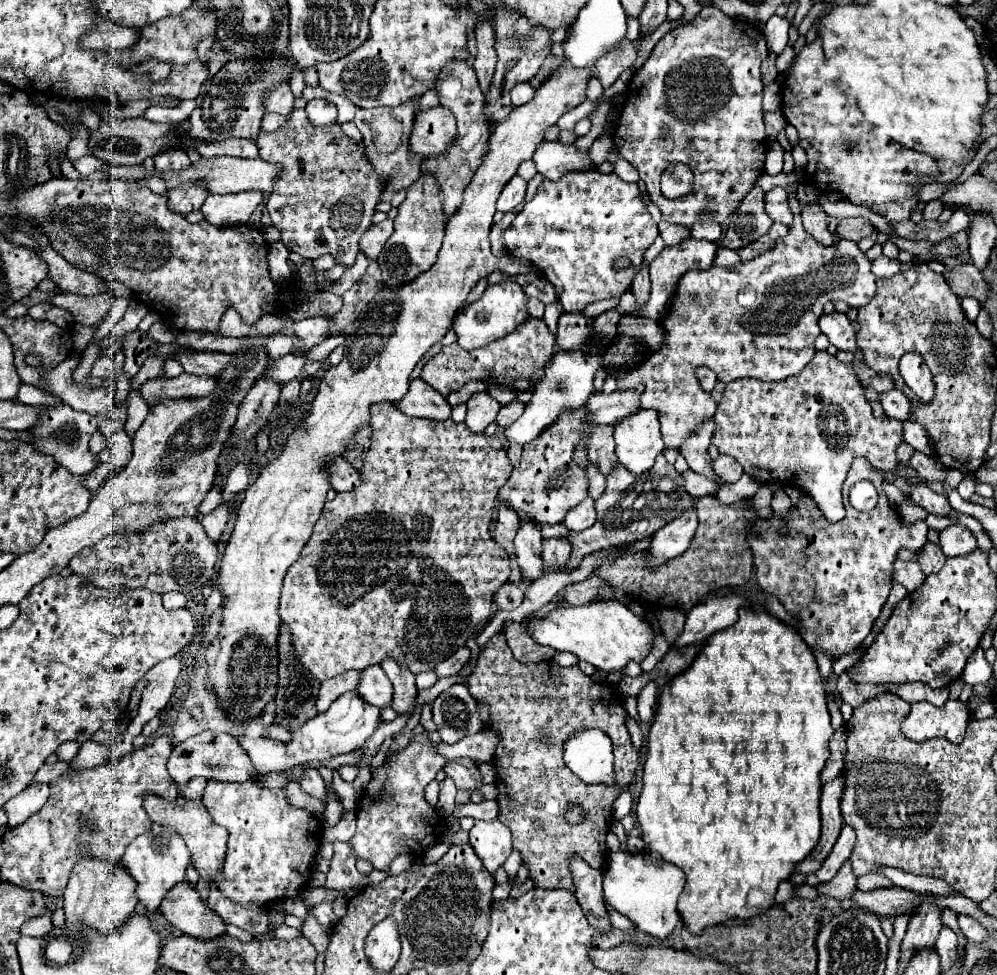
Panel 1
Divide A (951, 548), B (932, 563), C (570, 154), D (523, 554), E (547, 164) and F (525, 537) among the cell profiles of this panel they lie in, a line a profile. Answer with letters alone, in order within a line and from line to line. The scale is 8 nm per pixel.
A
B
C E
D F

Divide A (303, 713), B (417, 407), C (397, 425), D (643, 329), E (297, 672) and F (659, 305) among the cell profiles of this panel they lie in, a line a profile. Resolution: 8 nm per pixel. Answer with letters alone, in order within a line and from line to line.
A E
B
C
D
F

